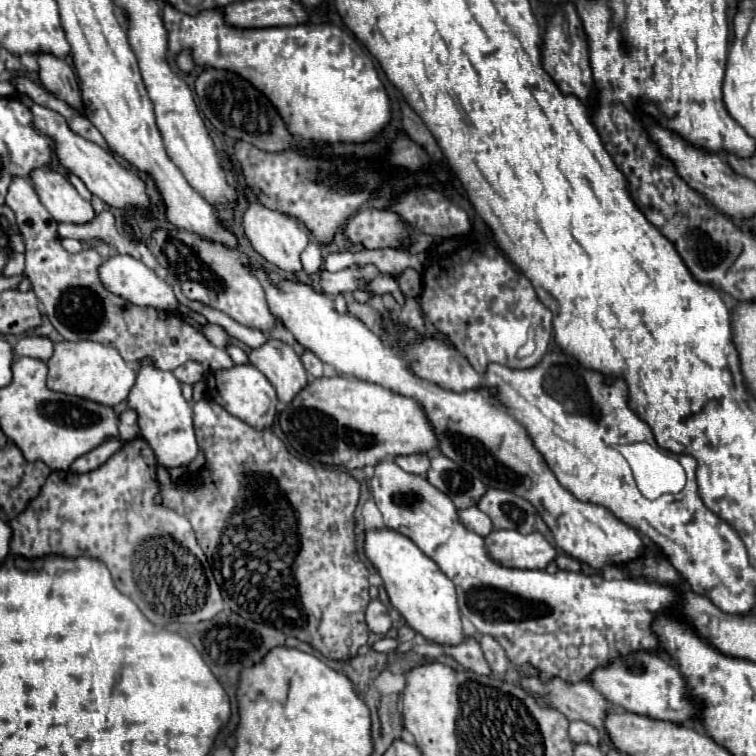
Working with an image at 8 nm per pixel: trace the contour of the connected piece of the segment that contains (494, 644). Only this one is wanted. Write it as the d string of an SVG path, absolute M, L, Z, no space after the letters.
M484 634L480 638L480 646L484 650L484 656L486 656L490 668L494 668L494 674L504 674L504 670L508 666L508 658L506 658L504 648L498 644L498 640L494 640L492 636Z

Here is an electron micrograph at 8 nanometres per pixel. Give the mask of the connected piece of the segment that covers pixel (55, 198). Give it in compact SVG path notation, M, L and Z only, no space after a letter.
M38 168L30 174L32 186L36 188L44 208L54 216L56 222L88 224L94 220L94 208L84 200L66 176L50 168Z

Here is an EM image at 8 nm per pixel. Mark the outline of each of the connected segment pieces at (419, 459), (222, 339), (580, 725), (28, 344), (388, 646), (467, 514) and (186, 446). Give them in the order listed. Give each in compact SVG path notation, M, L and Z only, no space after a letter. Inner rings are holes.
M414 454L414 456L398 456L394 460L402 470L410 474L426 474L430 468L430 456L428 454Z
M204 324L202 326L202 334L216 346L216 348L226 348L228 344L230 344L230 334L222 328L222 326L218 326L218 324Z
M570 722L568 734L572 742L586 742L592 746L600 746L600 732L586 722Z
M24 336L14 346L14 352L18 356L48 360L52 356L52 352L54 352L54 342L50 338L46 338L46 336Z
M384 636L384 638L380 638L372 644L372 650L376 650L376 652L394 652L396 646L398 646L398 640Z
M476 506L460 510L458 518L462 520L462 524L466 524L466 528L470 528L470 532L478 532L480 536L488 536L494 530L490 516L484 514L482 510L478 510Z
M140 364L138 380L128 396L128 406L138 412L142 438L154 450L156 462L166 468L186 468L198 454L198 442L192 424L192 404L184 400L180 386L182 384L176 380L176 376L172 376L172 372L162 372L152 364Z

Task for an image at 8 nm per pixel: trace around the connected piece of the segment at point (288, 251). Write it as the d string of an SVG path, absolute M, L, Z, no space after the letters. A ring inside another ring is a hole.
M250 204L250 208L244 212L244 232L250 238L254 250L266 258L266 262L274 264L276 268L280 268L282 272L302 272L302 262L300 262L300 254L302 250L308 246L310 238L306 228L292 216L270 210L262 204Z

